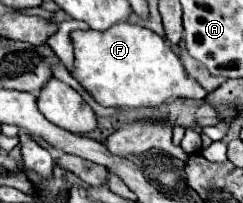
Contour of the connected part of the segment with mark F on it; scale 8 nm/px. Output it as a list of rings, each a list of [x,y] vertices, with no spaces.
[[[117,23],[107,31],[73,31],[73,71],[79,85],[103,107],[159,107],[171,97],[201,101],[209,93],[193,81],[167,41],[151,29]]]

